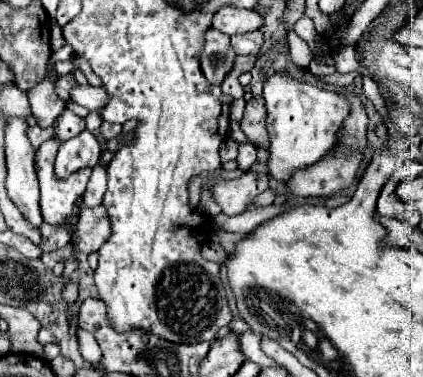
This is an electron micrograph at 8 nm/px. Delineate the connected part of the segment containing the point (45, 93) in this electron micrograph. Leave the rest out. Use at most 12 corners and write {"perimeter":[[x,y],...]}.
{"perimeter":[[51,63],[27,97],[39,125],[55,123],[65,103],[55,93]]}

